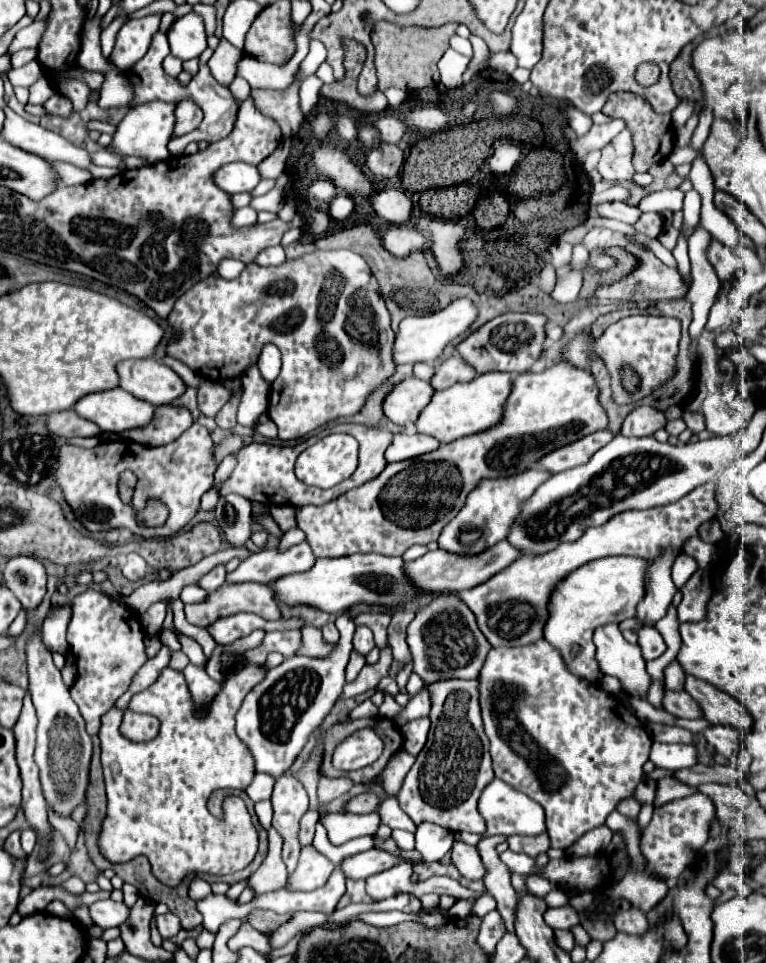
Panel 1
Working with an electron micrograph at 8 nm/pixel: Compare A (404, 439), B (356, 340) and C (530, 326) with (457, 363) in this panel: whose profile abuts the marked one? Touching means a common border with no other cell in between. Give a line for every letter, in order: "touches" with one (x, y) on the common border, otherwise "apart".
A: apart
B: apart
C: touches (469, 365)

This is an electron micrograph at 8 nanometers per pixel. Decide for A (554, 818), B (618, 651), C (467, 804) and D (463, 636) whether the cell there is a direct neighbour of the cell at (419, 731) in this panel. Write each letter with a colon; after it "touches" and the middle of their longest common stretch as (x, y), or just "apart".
A: apart
B: apart
C: touches (426, 736)
D: touches (413, 719)

